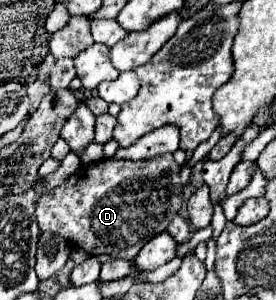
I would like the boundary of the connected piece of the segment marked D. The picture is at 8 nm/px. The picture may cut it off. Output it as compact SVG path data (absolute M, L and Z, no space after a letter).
M172 153L130 161L130 159L102 159L98 163L86 165L78 169L68 181L60 187L44 191L36 199L36 219L42 231L56 233L64 237L72 245L84 249L90 255L108 253L110 257L120 257L134 261L138 251L158 233L164 233L168 221L180 211L182 207L182 187L180 187L180 165L174 161Z

